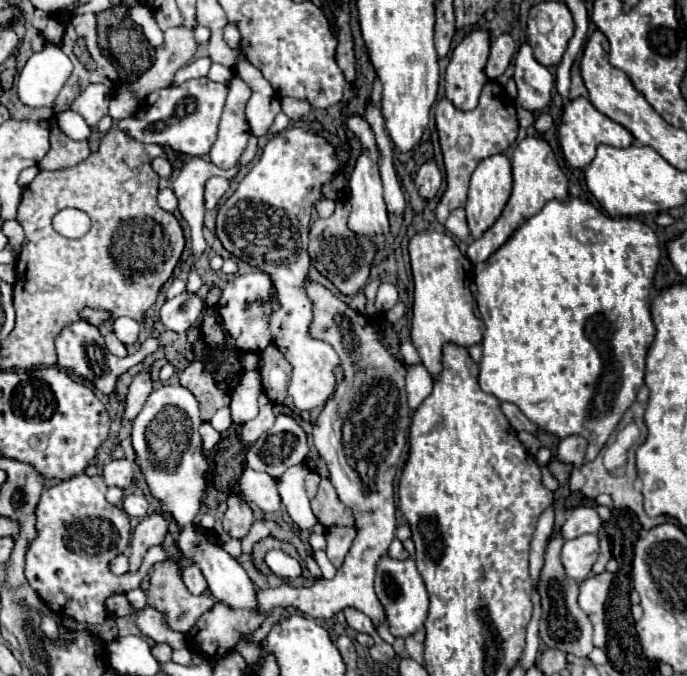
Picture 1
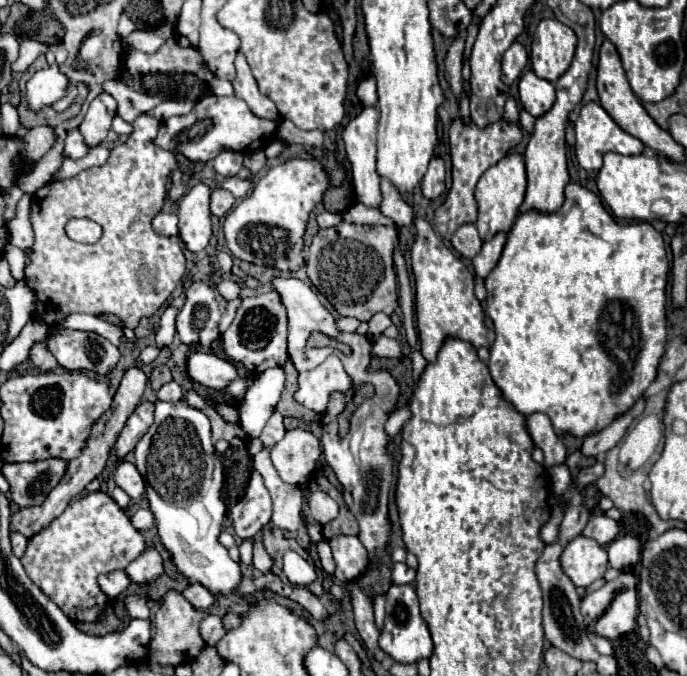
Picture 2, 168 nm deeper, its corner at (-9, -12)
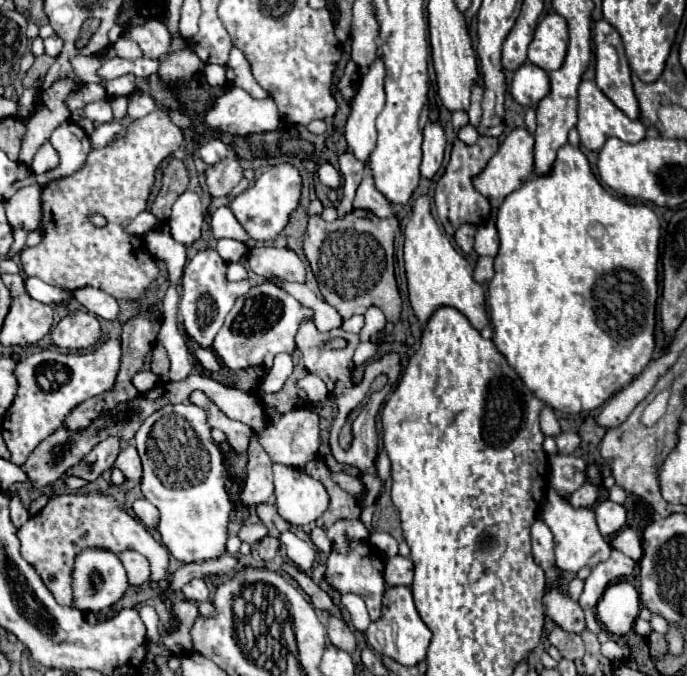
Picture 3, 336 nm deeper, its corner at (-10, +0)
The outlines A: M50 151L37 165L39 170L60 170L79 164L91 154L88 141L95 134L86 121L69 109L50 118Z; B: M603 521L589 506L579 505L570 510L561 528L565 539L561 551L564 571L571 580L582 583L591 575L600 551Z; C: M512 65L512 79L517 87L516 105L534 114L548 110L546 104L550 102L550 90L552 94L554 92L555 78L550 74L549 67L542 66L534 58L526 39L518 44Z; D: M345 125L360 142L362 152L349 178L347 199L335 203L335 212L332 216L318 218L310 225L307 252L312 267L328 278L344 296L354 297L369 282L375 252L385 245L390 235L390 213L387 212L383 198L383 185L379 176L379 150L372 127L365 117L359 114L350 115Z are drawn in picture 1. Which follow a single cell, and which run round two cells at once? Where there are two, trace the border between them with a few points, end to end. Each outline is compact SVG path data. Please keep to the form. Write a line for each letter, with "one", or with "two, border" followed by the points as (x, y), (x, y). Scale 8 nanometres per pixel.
A: two, border (55, 117), (57, 126), (67, 137), (87, 141)
B: two, border (599, 534), (596, 532), (584, 532), (565, 540)
C: one
D: two, border (347, 198), (350, 204), (347, 225), (360, 235), (367, 235), (376, 249)

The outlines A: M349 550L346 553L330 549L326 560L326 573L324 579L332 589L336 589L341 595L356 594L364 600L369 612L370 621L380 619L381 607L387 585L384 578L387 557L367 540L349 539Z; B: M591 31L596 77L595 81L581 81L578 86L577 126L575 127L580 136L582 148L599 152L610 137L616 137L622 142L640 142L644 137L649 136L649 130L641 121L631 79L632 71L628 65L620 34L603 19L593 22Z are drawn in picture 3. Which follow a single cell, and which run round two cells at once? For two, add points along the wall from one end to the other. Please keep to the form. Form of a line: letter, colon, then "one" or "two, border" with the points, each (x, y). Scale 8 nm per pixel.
A: one
B: two, border (595, 81), (594, 83), (597, 87), (617, 107), (629, 117), (640, 119)

